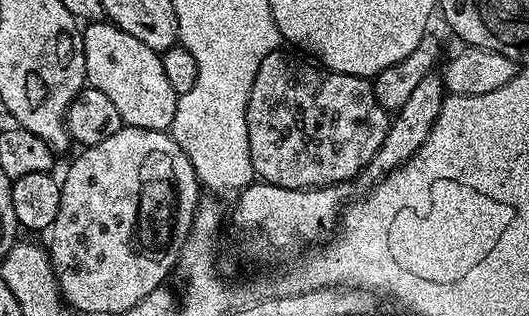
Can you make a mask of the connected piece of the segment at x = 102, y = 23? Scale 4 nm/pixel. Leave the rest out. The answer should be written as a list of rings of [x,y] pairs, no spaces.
[[[105,19],[86,24],[81,38],[88,88],[103,91],[103,95],[115,103],[115,111],[119,111],[122,122],[128,128],[169,131],[175,119],[179,94],[167,80],[161,54]]]

